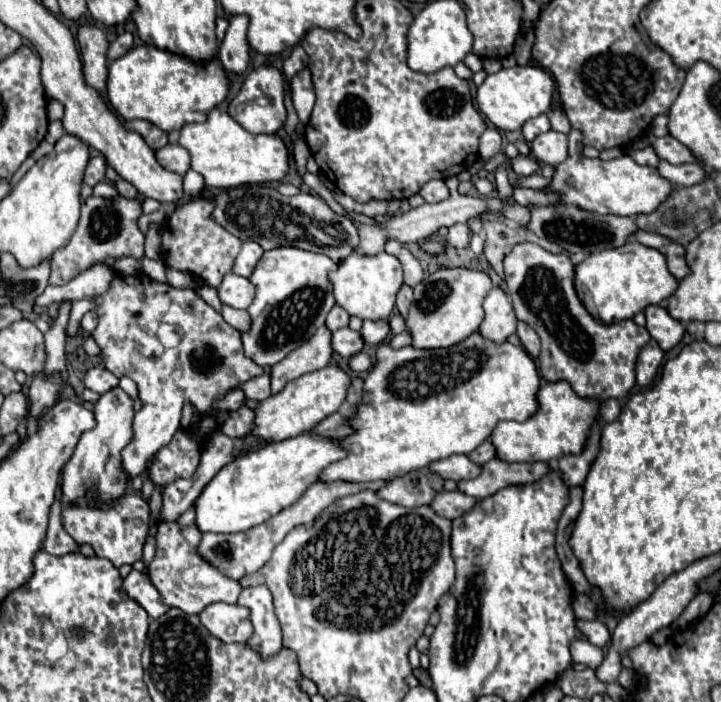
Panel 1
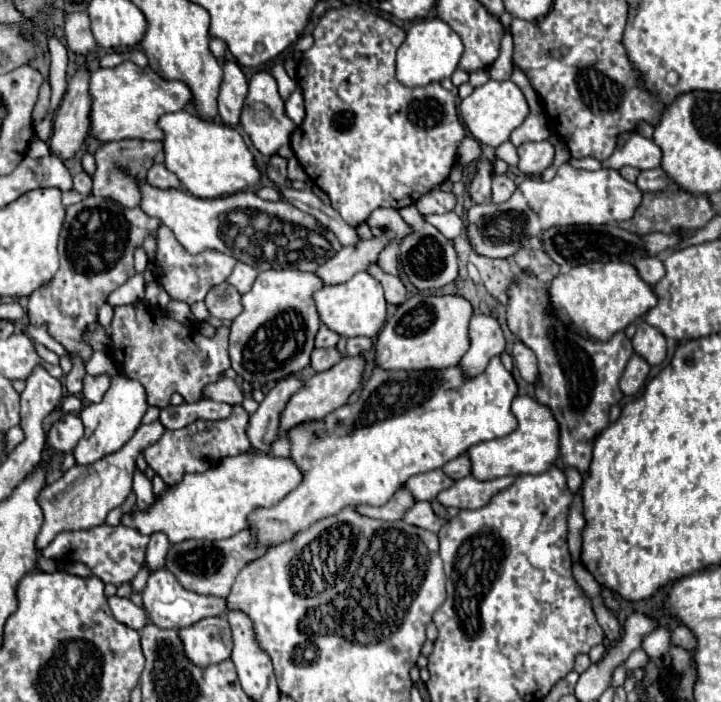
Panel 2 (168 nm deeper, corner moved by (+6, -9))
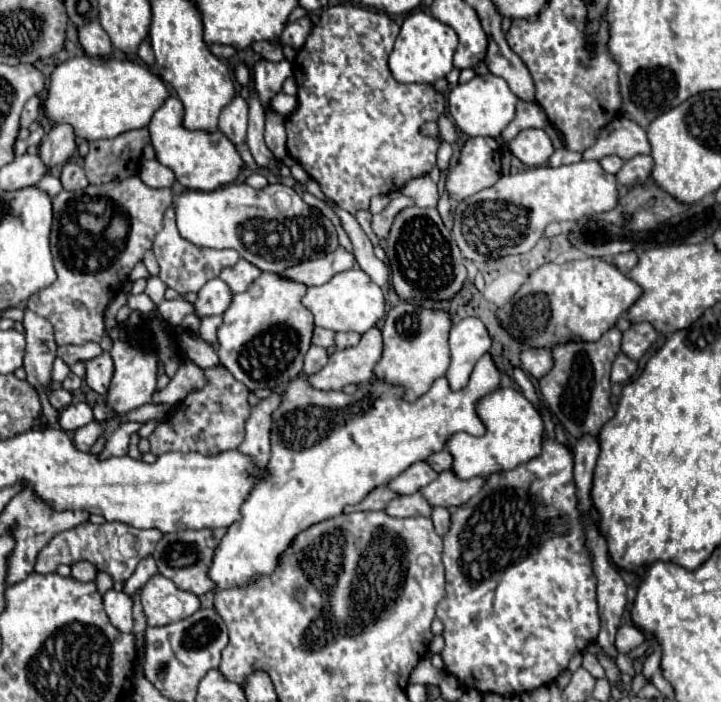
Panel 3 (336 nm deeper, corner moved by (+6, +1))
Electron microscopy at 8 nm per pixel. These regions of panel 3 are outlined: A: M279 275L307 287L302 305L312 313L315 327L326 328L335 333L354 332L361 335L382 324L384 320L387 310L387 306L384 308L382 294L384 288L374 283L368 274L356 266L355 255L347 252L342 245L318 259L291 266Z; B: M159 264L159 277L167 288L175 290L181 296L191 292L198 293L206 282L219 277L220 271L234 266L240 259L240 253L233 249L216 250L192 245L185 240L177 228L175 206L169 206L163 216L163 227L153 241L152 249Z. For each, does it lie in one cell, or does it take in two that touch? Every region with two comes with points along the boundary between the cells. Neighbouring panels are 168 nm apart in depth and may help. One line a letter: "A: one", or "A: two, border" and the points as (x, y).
A: two, border (355, 266), (336, 273), (320, 285), (307, 287)
B: one

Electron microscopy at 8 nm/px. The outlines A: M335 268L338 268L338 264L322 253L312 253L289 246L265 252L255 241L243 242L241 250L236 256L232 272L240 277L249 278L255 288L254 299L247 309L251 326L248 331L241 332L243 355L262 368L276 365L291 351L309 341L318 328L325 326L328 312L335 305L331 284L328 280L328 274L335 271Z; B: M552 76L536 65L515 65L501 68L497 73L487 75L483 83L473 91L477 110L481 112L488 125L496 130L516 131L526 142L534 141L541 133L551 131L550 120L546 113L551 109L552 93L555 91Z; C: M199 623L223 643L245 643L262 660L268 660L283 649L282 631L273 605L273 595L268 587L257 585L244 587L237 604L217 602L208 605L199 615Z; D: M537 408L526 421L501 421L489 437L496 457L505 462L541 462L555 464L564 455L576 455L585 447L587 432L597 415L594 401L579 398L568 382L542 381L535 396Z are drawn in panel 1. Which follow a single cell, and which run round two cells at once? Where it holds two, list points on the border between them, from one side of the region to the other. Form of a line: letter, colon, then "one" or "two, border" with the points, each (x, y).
A: two, border (265, 252), (257, 260), (249, 278)
B: two, border (545, 114), (538, 114), (530, 118), (520, 128), (519, 133)
C: two, border (236, 604), (243, 606), (248, 611), (248, 618), (252, 627), (250, 636), (245, 642)
D: one

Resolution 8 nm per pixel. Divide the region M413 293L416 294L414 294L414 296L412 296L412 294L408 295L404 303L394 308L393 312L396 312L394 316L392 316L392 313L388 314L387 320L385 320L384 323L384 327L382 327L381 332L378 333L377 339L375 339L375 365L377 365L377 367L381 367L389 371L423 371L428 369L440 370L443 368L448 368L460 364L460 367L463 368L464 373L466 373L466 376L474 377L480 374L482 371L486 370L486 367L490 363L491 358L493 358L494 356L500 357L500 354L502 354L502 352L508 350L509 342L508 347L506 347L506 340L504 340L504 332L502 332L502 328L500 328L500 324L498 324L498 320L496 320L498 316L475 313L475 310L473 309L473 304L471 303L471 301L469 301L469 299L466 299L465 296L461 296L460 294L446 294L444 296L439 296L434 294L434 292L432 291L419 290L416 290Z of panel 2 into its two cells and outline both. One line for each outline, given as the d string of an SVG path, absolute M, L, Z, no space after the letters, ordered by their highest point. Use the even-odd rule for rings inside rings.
M416 290L404 303L388 314L384 327L374 342L375 365L389 371L440 370L458 365L470 344L469 324L475 310L465 296L436 295L432 291Z
M474 313L474 315L472 315L469 324L469 348L467 352L465 352L464 356L462 356L462 360L460 360L459 363L460 367L464 370L464 373L466 373L466 376L474 377L480 374L482 371L486 370L491 358L494 356L500 357L502 352L508 350L509 342L508 347L506 347L504 332L502 332L502 328L500 328L500 324L498 324L498 320L496 320L497 318L498 316L496 315L481 313Z

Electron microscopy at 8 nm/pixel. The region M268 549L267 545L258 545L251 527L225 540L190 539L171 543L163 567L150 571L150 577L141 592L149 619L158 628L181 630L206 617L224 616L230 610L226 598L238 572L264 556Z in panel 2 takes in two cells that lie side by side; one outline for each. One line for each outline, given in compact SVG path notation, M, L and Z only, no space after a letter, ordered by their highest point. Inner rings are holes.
M248 527L225 540L190 539L180 543L171 543L163 567L168 568L186 590L226 599L241 568L245 568L252 561L264 556L268 549L267 545L258 545L255 531Z
M165 567L150 571L150 577L146 581L141 595L143 607L149 619L158 628L181 630L206 617L224 616L230 610L227 607L227 600L224 598L200 595L197 592L186 590L176 579L176 576Z

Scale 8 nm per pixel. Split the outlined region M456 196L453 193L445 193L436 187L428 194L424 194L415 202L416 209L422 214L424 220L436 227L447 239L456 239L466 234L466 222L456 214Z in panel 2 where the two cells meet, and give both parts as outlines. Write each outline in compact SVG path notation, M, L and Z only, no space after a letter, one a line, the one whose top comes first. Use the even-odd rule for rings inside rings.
M436 187L436 189L432 189L428 194L421 196L415 202L415 205L418 212L424 217L432 214L451 212L454 210L454 206L456 206L456 201L455 194L442 192L440 187Z
M455 211L444 214L432 214L423 217L426 222L436 227L447 239L456 239L466 234L466 222Z

